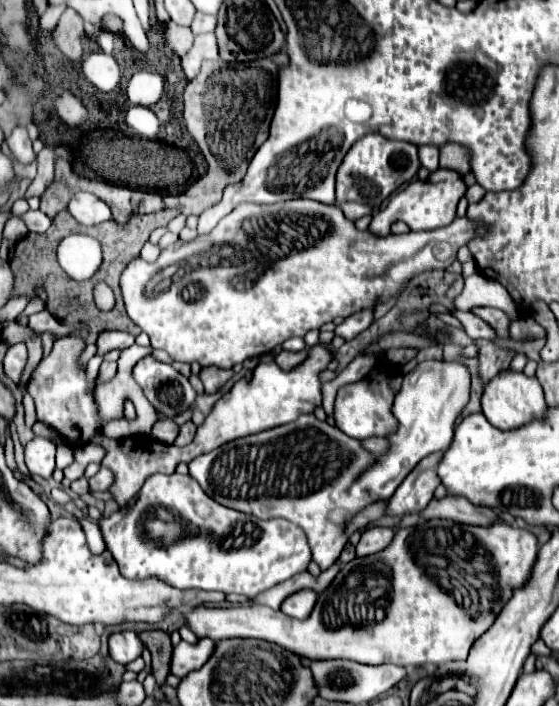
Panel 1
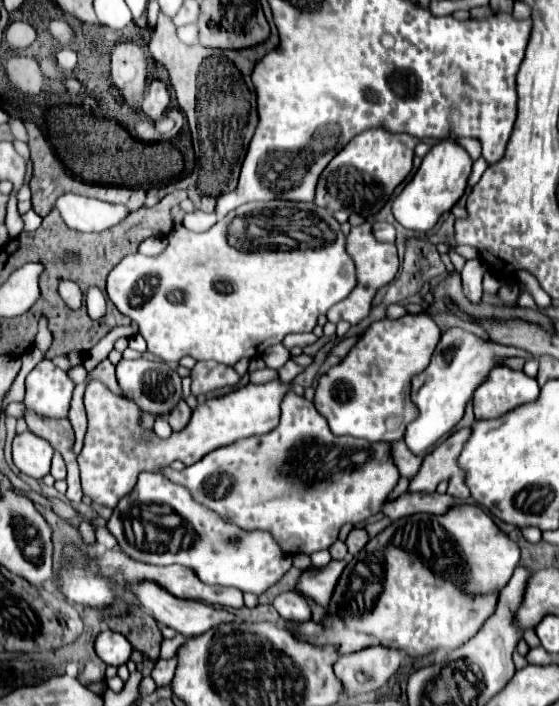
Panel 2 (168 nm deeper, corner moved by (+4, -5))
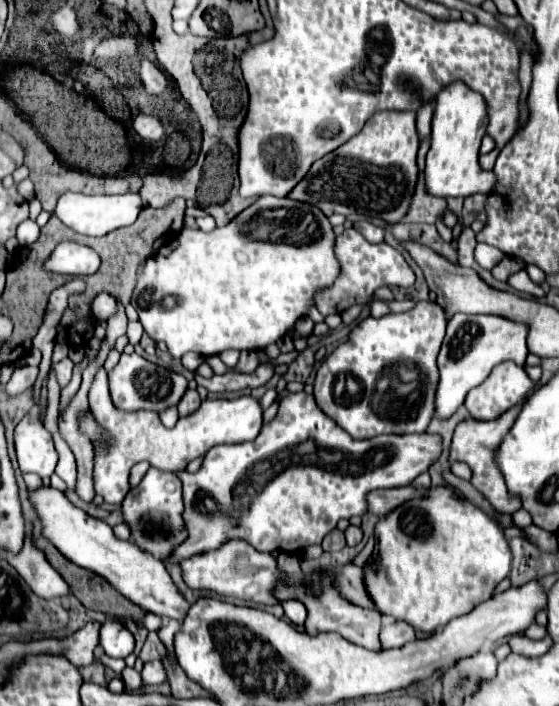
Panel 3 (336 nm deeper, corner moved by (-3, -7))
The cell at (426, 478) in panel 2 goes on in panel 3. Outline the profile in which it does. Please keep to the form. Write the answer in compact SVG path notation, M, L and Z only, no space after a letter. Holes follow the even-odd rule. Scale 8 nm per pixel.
M518 402L516 406L512 406L510 410L506 410L502 416L498 416L496 420L488 420L488 422L480 422L480 420L474 420L474 418L468 418L464 422L460 422L454 430L454 438L452 438L452 448L450 448L450 460L464 460L468 462L468 466L472 468L472 486L478 488L492 504L496 510L500 512L508 512L508 514L514 514L516 510L520 510L522 502L516 494L510 494L506 490L506 482L504 482L504 476L496 464L496 452L498 452L498 446L502 442L502 438L510 432L516 416L520 414L522 410L522 404L524 402Z

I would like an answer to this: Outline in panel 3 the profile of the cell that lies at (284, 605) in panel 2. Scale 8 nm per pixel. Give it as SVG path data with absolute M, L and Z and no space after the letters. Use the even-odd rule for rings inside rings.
M292 598L292 600L284 600L282 606L284 606L286 616L288 616L294 624L298 624L298 626L304 624L304 620L306 620L306 606L304 606L300 600L294 600L294 598Z

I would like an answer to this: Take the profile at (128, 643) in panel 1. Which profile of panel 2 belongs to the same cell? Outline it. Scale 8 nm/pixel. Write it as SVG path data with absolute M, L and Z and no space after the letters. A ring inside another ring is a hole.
M103 630L95 640L95 652L105 664L121 666L121 664L125 664L129 660L133 648L131 648L129 640L123 638L123 634Z

